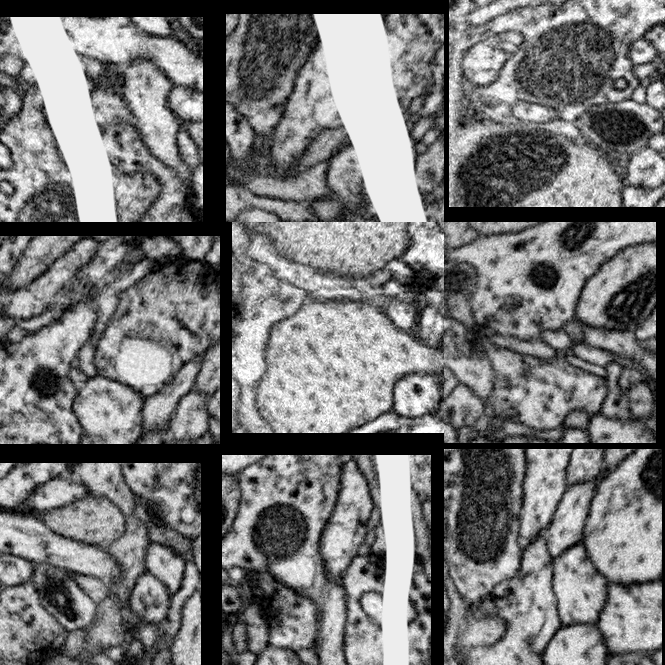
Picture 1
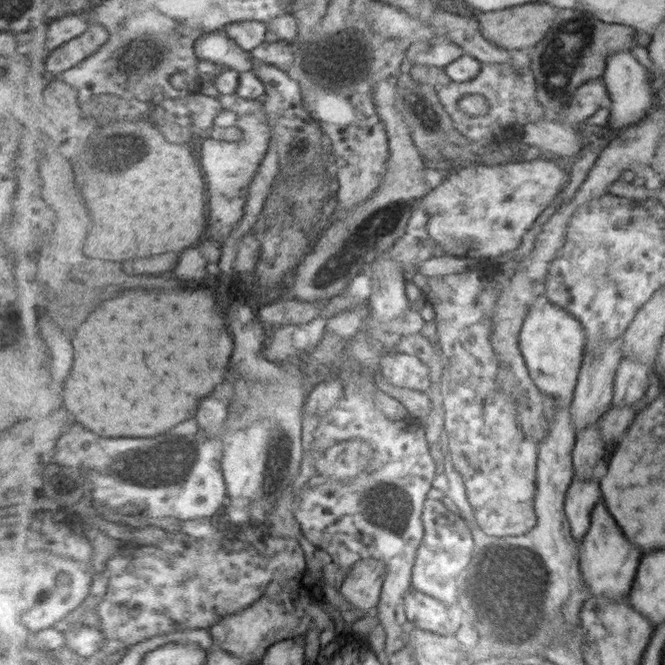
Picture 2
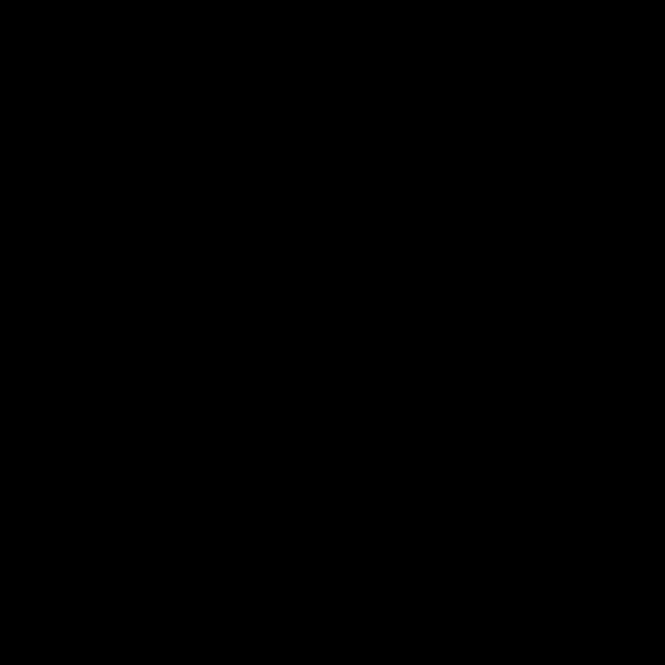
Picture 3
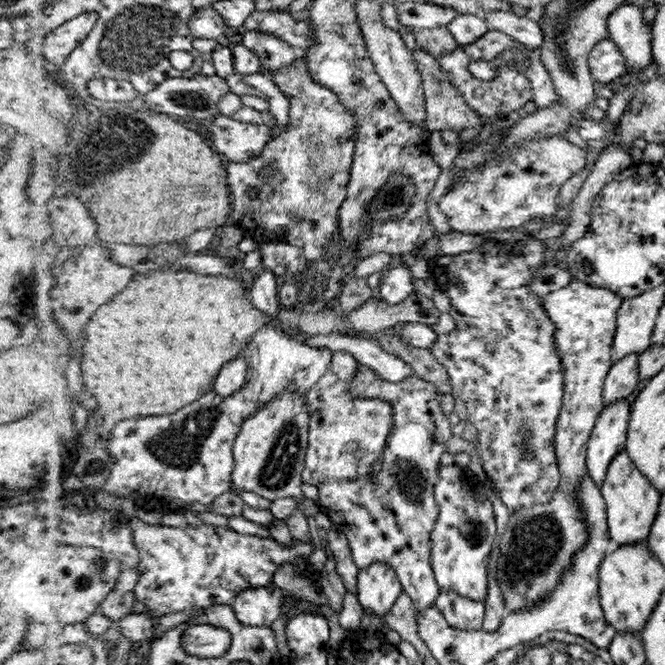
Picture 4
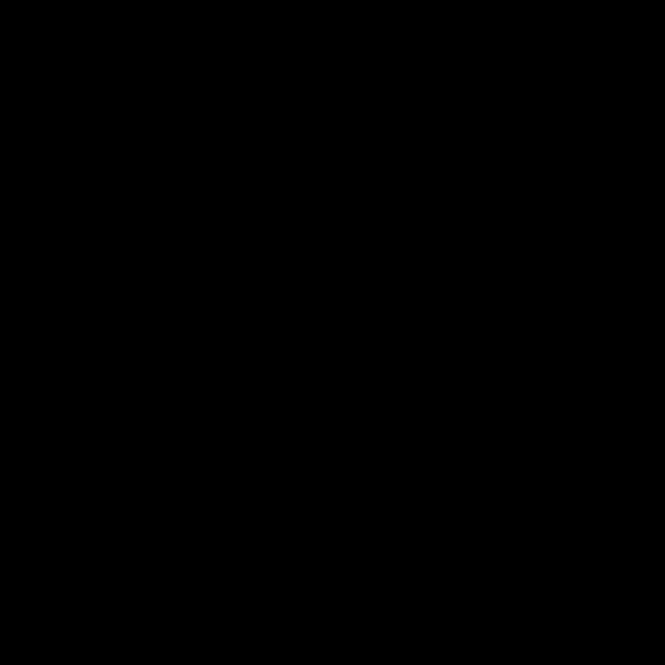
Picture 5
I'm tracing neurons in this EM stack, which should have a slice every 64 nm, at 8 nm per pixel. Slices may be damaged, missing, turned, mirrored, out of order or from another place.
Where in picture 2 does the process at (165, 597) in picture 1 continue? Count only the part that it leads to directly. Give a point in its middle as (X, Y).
(584, 101)

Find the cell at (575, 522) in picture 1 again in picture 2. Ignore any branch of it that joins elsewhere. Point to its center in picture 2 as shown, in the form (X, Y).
(582, 499)

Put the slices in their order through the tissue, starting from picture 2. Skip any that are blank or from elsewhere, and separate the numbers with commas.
2, 4, 1

